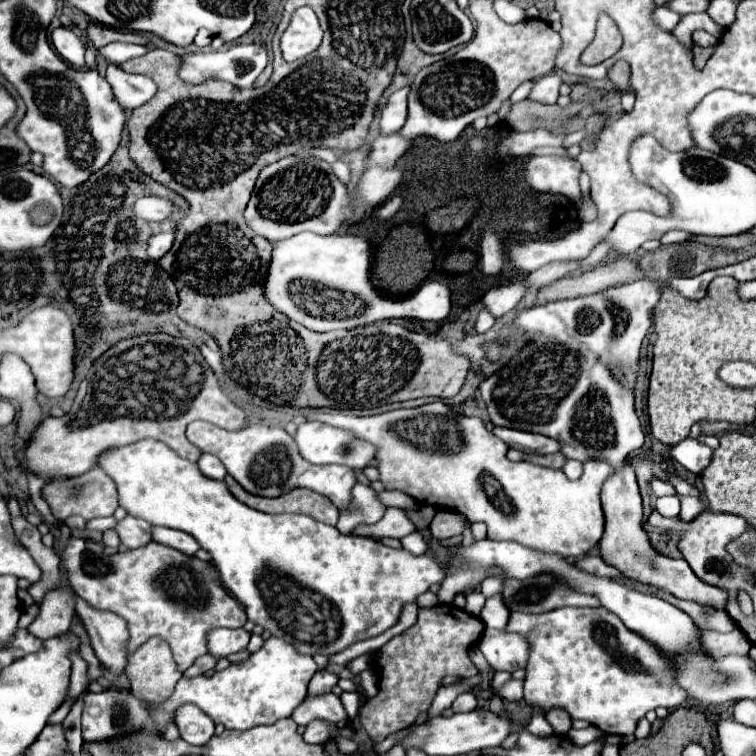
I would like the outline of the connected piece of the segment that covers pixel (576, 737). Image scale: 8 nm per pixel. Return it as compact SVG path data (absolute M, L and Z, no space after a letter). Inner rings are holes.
M591 725L591 727L587 727L587 729L579 729L579 731L571 729L567 735L569 735L569 739L571 739L573 743L577 743L577 745L587 745L587 743L599 739L599 737L603 735L603 731L601 731L601 729L595 729L595 727Z

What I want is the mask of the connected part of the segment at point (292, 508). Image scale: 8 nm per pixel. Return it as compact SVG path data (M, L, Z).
M231 475L225 477L225 483L229 491L245 505L263 511L263 513L305 513L317 521L337 521L339 509L323 495L311 491L311 489L293 489L289 493L283 493L281 497L267 499L247 493Z

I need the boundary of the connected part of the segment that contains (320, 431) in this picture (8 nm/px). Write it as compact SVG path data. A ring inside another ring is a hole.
M317 421L301 423L295 433L295 441L299 445L301 457L315 465L337 463L337 465L347 465L349 469L363 469L373 461L373 455L375 455L375 447L365 441L359 441L353 433L325 425L325 423L317 423Z

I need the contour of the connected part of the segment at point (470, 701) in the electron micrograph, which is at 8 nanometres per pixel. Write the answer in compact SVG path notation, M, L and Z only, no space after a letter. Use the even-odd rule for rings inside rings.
M461 693L455 701L453 701L453 711L455 713L461 713L461 711L473 711L475 707L477 707L477 699L475 699L475 695L471 695L471 693Z

